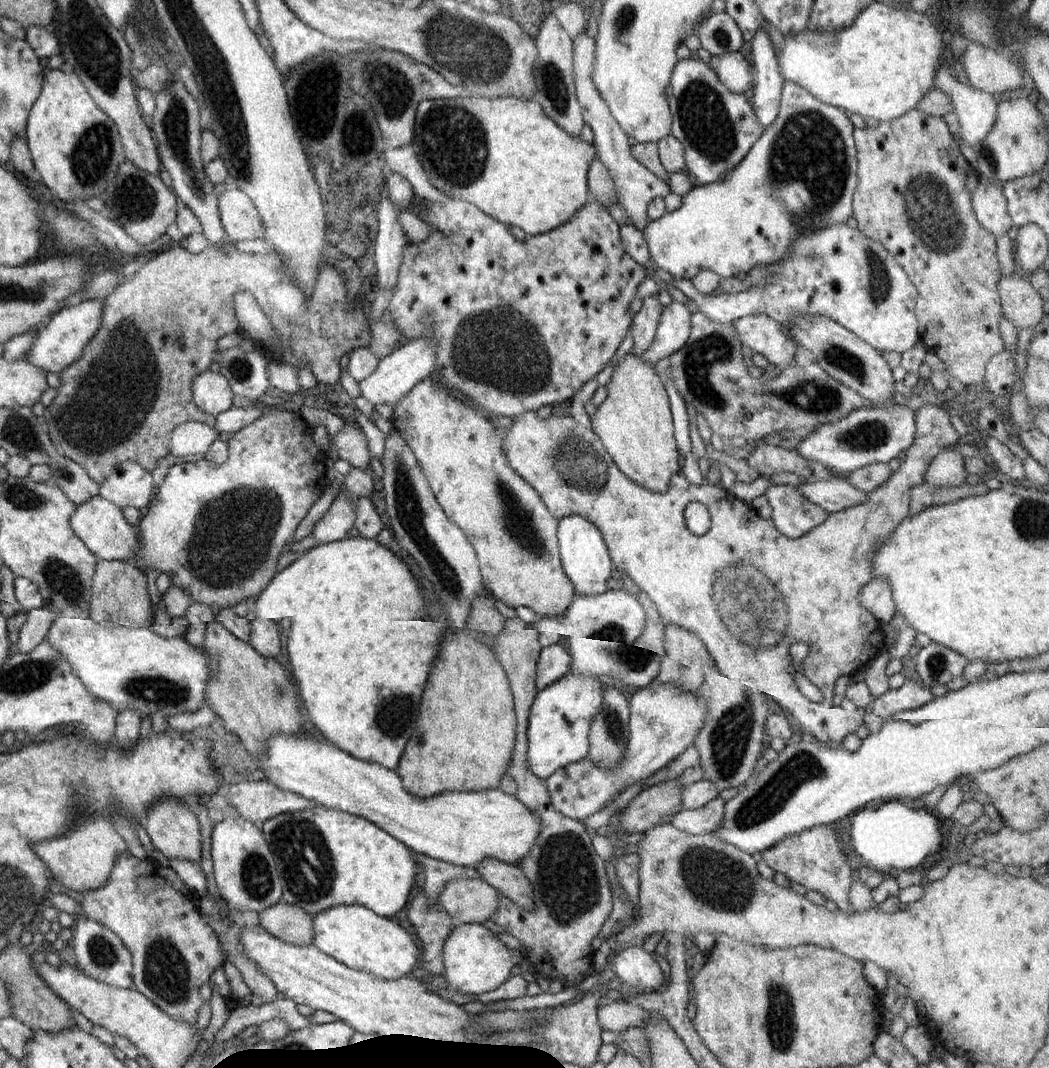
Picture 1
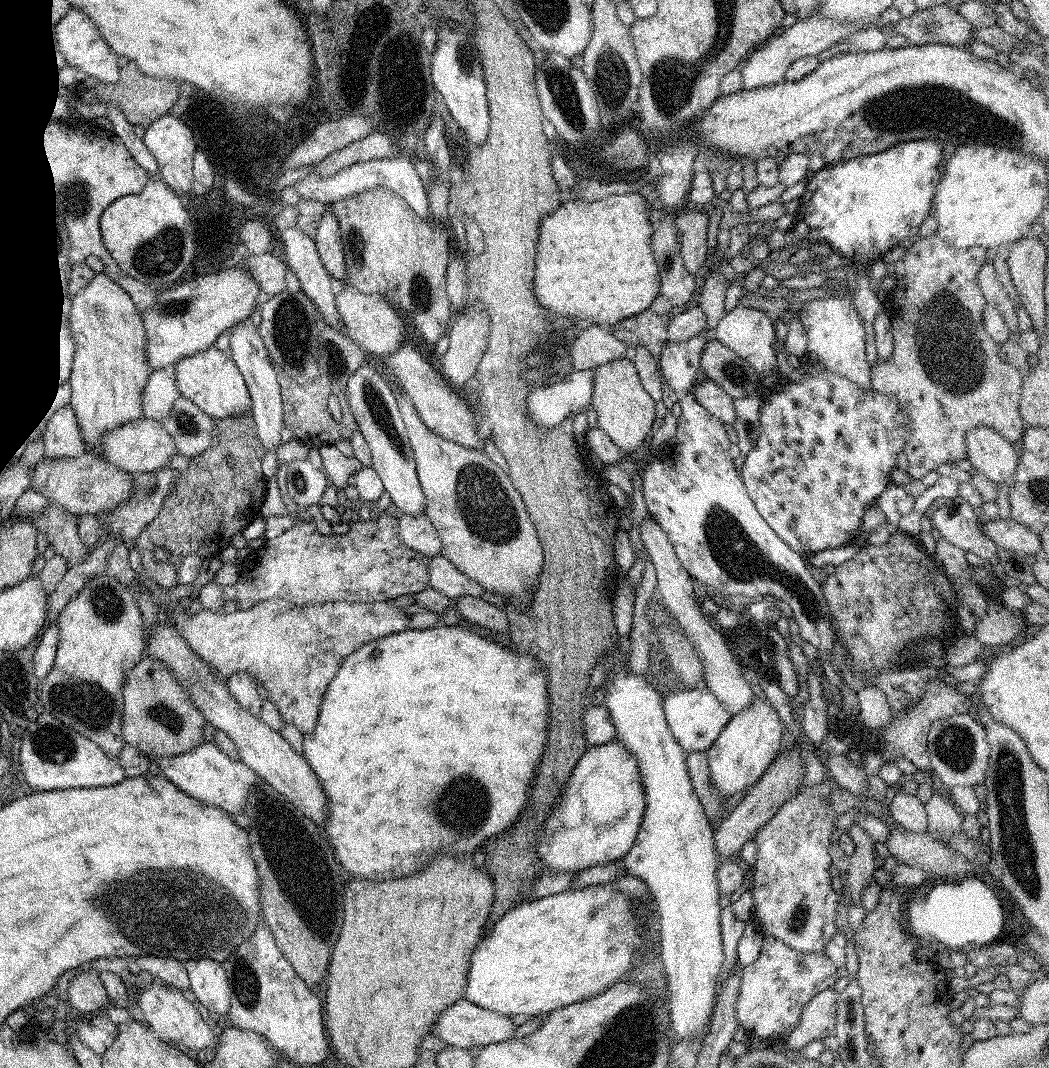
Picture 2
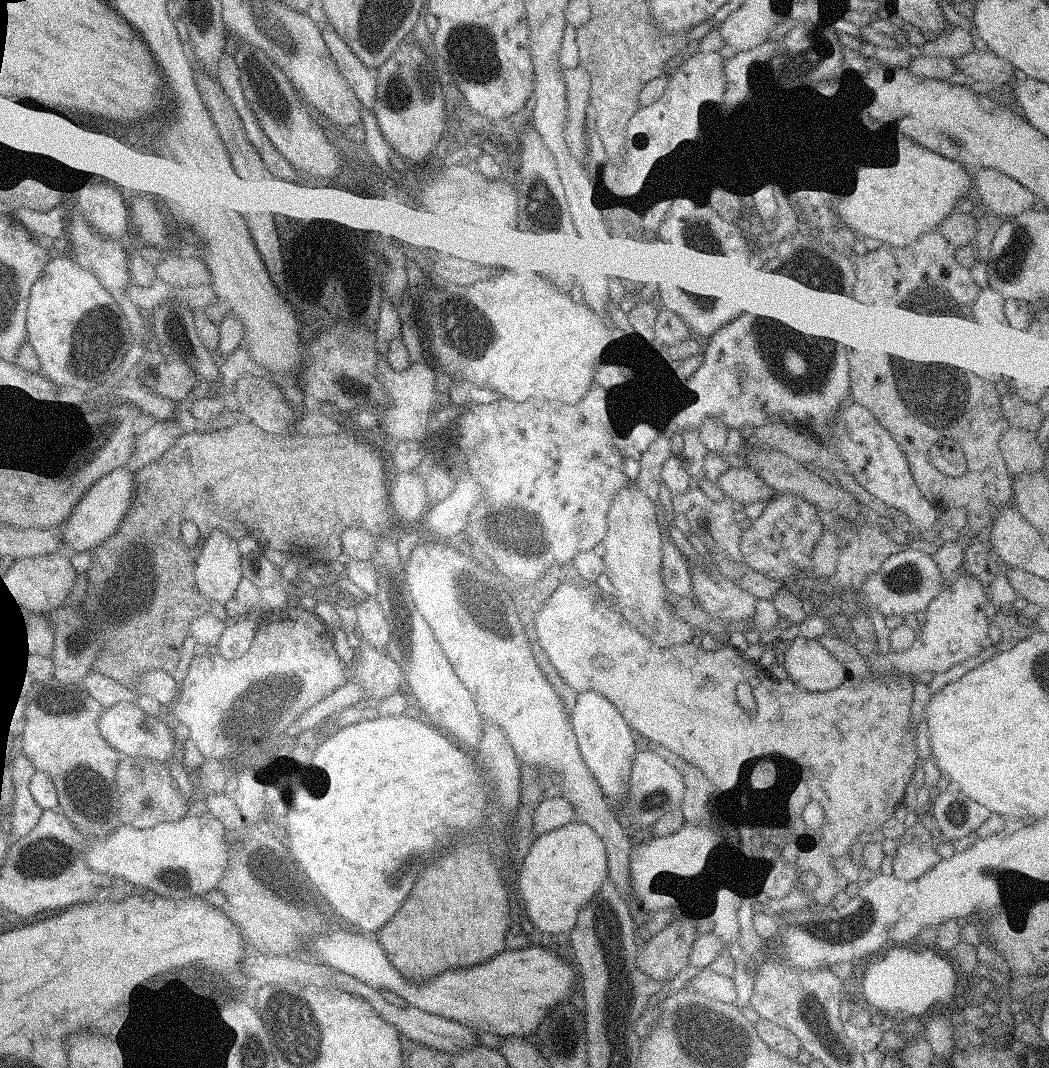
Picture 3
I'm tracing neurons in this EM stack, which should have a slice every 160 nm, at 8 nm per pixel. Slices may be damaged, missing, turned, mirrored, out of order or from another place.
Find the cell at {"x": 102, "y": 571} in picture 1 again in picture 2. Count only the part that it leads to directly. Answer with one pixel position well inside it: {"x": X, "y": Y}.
{"x": 159, "y": 720}

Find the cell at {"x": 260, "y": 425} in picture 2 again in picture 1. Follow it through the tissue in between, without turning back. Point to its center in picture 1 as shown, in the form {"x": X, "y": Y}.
{"x": 210, "y": 389}

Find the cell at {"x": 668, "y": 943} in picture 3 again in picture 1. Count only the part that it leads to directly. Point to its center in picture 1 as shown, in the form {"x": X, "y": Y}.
{"x": 655, "y": 806}

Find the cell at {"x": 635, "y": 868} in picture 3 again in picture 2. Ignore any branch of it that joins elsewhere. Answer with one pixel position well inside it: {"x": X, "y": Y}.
{"x": 751, "y": 741}

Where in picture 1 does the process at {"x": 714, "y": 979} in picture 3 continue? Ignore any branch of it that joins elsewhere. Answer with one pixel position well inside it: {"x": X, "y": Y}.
{"x": 704, "y": 821}

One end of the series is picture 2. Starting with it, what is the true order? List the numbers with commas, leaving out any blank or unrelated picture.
2, 3, 1

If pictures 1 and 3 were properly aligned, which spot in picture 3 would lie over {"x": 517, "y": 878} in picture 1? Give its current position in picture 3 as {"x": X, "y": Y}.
{"x": 512, "y": 1039}

